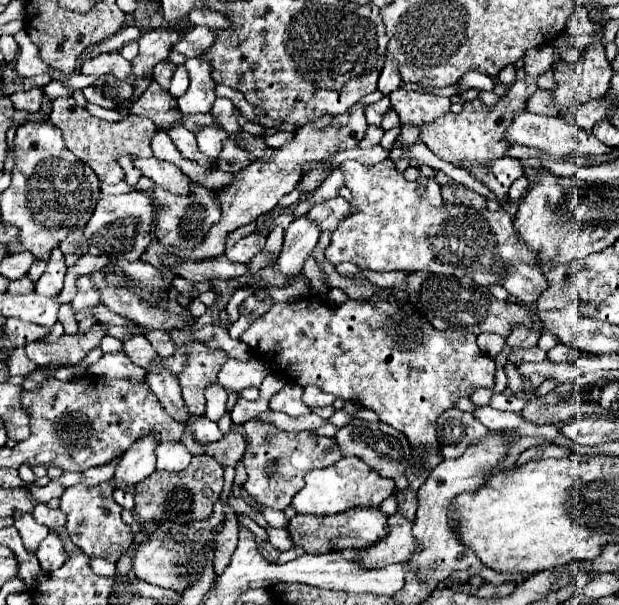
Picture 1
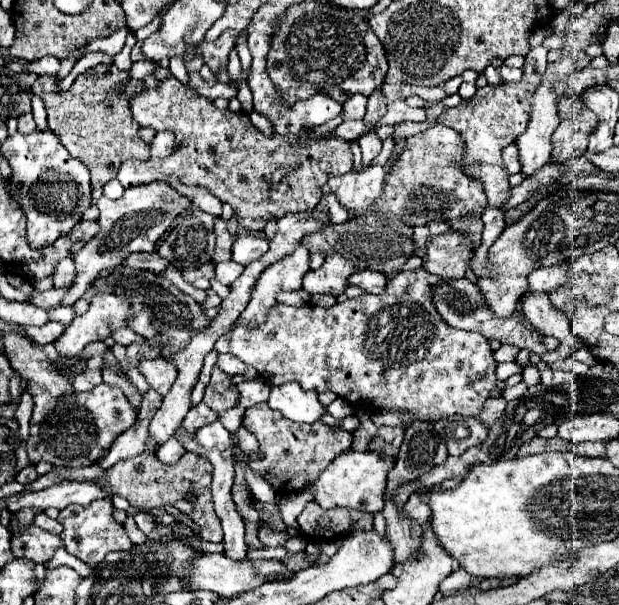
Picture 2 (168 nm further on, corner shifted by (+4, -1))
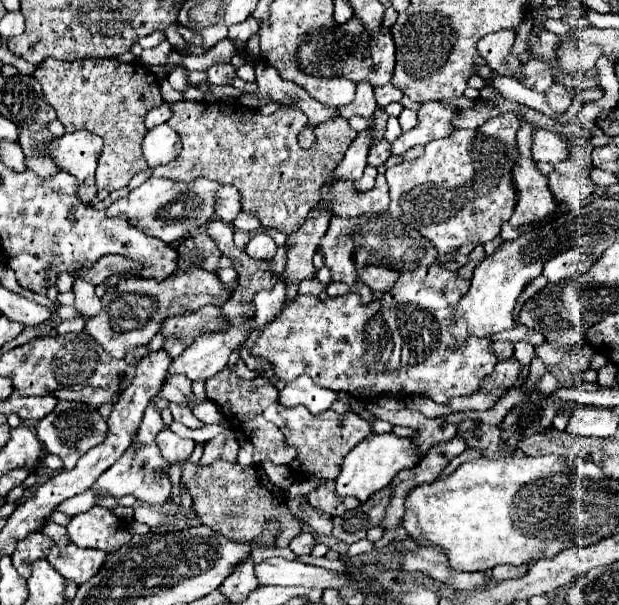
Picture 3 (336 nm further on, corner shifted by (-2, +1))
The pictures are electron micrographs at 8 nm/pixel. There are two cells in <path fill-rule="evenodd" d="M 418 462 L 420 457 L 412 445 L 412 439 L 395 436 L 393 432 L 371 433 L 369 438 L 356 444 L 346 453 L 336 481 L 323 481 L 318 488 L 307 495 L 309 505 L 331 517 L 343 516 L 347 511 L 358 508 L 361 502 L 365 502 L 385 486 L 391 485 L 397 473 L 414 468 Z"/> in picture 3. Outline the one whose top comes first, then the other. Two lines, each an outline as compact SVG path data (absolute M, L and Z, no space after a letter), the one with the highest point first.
M393 432L371 433L369 438L356 444L344 456L340 474L335 481L335 494L340 497L355 497L359 502L365 502L385 486L391 485L397 473L414 468L418 462L420 457L412 445L412 439L395 436Z
M323 481L308 495L309 505L331 517L343 516L347 511L358 508L361 503L355 497L340 497L335 494L335 481Z

